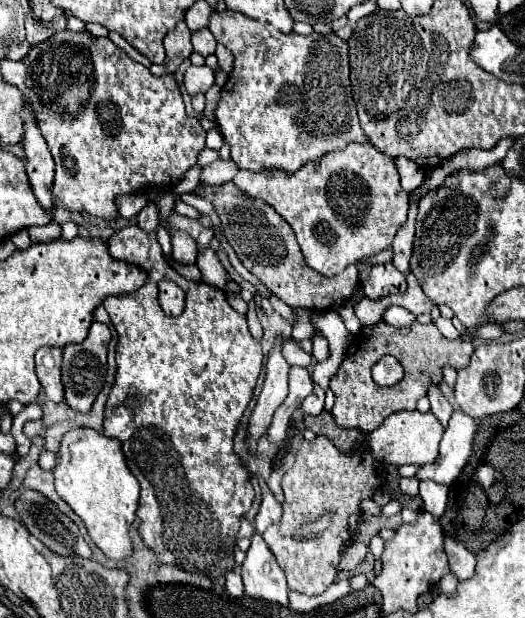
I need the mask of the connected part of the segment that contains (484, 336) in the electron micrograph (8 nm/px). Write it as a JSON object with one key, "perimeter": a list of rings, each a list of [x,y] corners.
{"perimeter":[[[485,324],[485,326],[481,326],[479,330],[477,330],[477,338],[475,340],[483,340],[483,342],[487,342],[487,340],[495,340],[495,338],[499,338],[503,332],[501,332],[501,326],[497,326],[497,324]]]}

